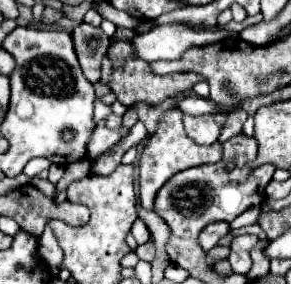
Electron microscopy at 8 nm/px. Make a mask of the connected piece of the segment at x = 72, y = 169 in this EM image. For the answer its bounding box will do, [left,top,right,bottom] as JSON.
[55,159,89,197]

